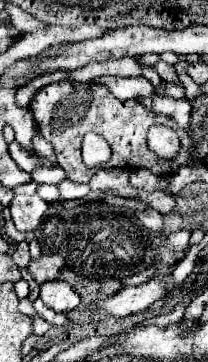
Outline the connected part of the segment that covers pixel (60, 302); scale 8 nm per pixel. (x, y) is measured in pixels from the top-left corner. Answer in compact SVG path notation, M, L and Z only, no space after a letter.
M61 280L43 282L43 284L41 284L41 294L39 294L39 298L43 300L45 306L49 306L49 308L55 310L55 312L73 310L73 308L77 308L79 302L81 302L79 294L77 294L67 282L61 282Z

